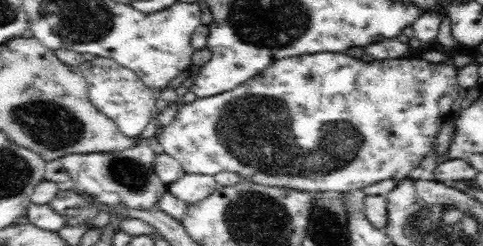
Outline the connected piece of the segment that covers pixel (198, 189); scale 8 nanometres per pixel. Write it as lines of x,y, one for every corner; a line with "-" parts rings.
188,174
168,185
169,193
187,205
200,204
210,194
218,190
219,184
213,176
202,176
201,174

